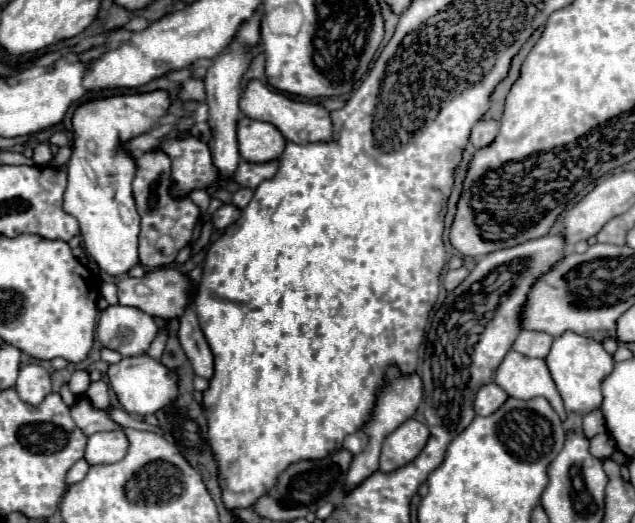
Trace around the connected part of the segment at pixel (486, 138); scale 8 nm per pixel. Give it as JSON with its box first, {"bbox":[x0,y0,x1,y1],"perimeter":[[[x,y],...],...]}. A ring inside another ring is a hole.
{"bbox":[470,118,498,148],"perimeter":[[[488,118],[484,122],[478,122],[474,128],[472,128],[472,134],[470,134],[470,142],[474,144],[474,148],[482,148],[486,144],[490,144],[490,140],[494,140],[494,136],[498,134],[498,122]]]}

